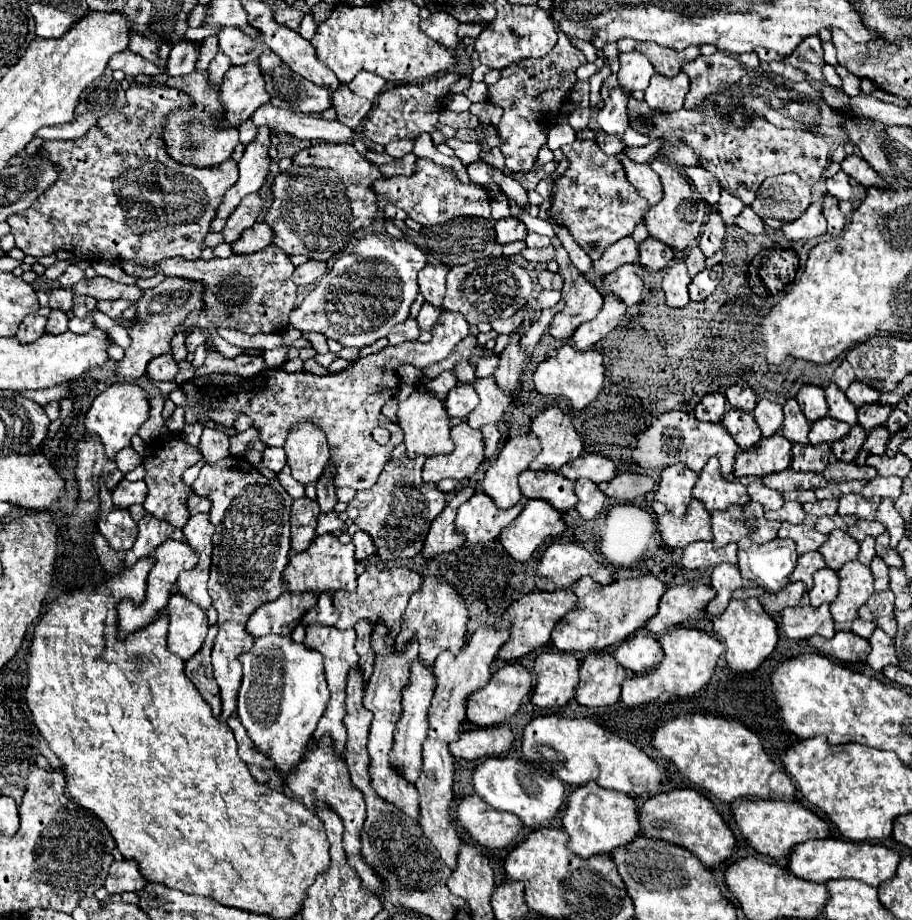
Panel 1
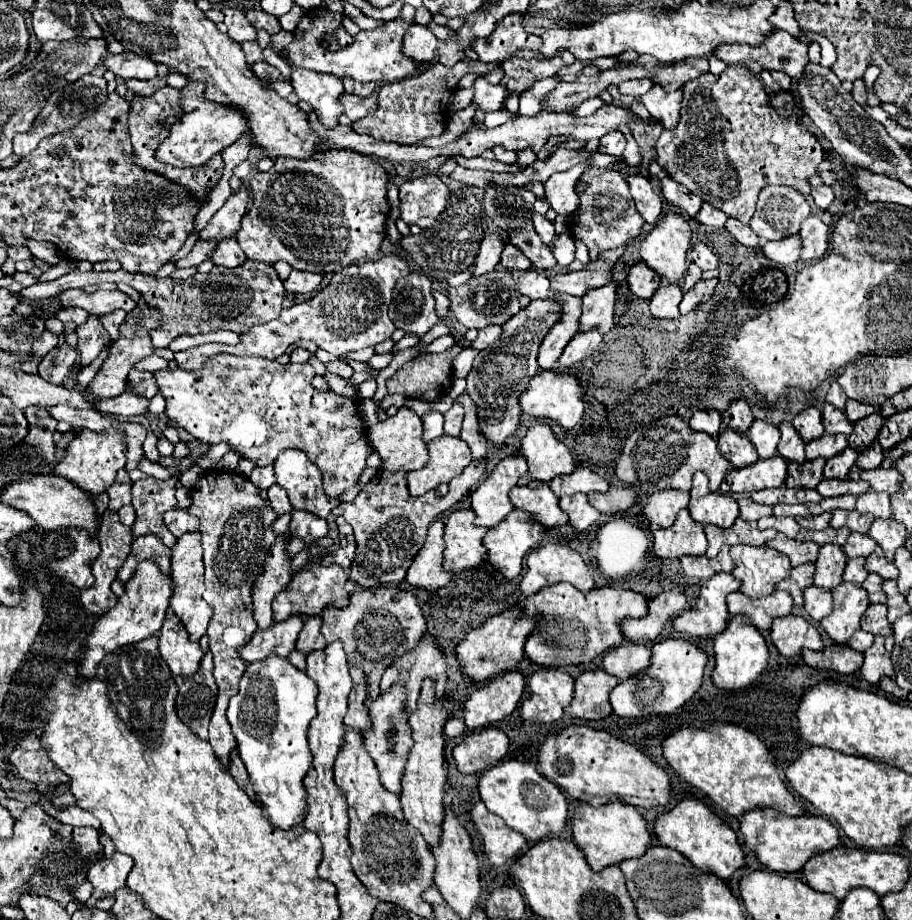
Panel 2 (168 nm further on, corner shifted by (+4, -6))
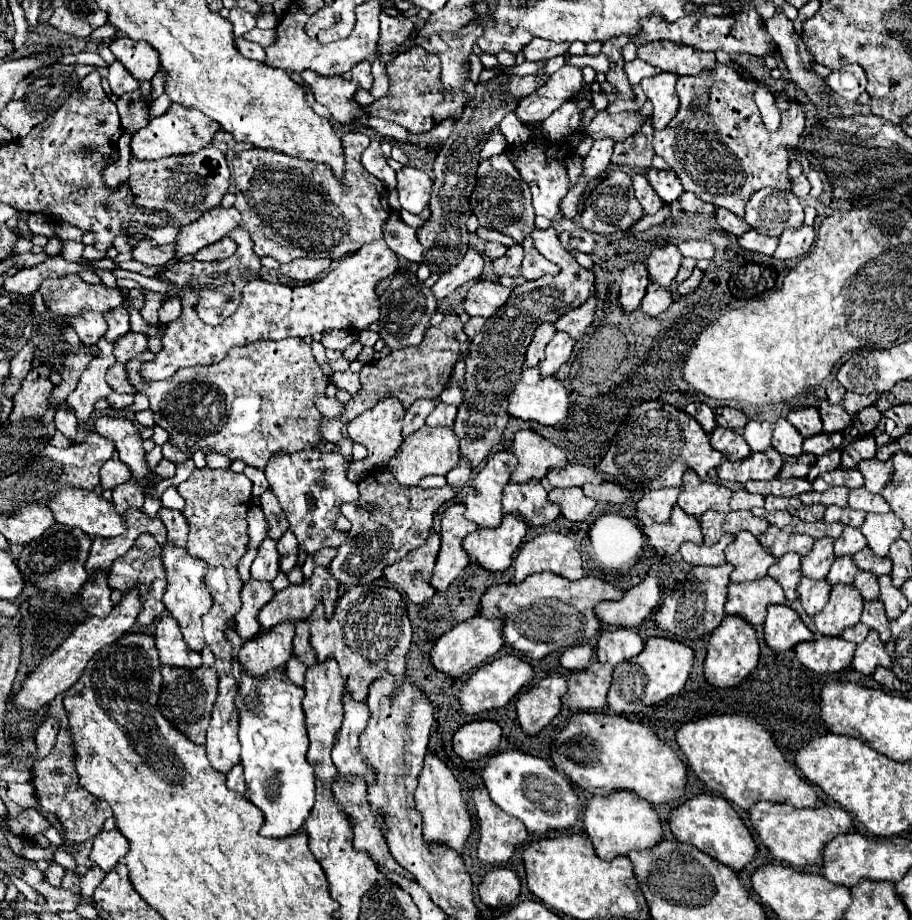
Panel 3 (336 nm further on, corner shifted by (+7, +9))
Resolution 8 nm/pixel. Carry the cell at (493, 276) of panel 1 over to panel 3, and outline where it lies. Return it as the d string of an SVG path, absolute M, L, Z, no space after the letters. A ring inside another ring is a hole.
M479 280L465 296L463 308L469 316L481 316L491 318L499 306L503 306L509 298L511 290L501 286L499 282Z

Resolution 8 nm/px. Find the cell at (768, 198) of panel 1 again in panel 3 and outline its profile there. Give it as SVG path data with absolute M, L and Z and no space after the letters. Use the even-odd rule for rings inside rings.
M763 188L747 202L743 220L751 226L751 230L763 236L779 236L789 228L801 228L803 206L791 192Z

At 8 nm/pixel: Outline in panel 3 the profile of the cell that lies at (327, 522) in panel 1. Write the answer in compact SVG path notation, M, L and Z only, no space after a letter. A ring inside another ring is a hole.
M263 540L259 546L259 554L255 562L251 564L251 576L257 576L257 580L267 580L273 582L275 576L279 574L279 554L275 548L277 542Z

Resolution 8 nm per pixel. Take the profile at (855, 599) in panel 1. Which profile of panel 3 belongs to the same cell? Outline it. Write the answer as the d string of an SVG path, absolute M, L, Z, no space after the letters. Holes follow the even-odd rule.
M837 584L831 590L827 606L813 616L813 622L823 636L835 638L861 620L861 610L863 602L859 600L859 592L855 592L851 584Z

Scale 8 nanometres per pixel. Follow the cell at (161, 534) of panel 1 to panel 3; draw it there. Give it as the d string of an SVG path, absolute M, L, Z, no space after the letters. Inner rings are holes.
M143 534L143 536L139 536L139 538L135 540L133 548L131 548L127 554L119 556L119 558L113 562L113 566L111 566L109 574L107 574L107 584L109 584L109 588L121 590L123 594L127 594L127 592L131 592L131 590L139 590L139 598L141 598L141 604L143 604L143 610L141 610L141 614L137 616L137 626L139 626L139 628L147 628L155 618L161 618L161 616L165 614L165 606L163 606L161 598L163 598L163 592L165 592L167 580L165 580L165 572L163 572L163 564L161 564L161 562L163 562L163 560L161 560L161 546L155 542L155 538ZM135 562L141 564L141 570L137 570L137 568L133 566Z

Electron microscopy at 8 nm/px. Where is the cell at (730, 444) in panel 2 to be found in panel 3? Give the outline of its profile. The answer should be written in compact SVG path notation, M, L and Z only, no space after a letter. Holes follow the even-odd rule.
M715 428L711 432L711 446L715 450L719 450L727 460L737 462L737 460L745 460L751 450L747 446L747 442L743 440L743 436L737 430L729 430L729 428Z

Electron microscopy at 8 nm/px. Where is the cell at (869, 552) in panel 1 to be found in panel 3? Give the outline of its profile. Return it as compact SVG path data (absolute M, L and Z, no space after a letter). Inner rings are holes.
M841 556L833 562L833 566L829 568L829 574L827 574L827 582L831 586L835 584L851 584L855 580L855 574L857 574L857 568L855 568L855 562L851 556Z

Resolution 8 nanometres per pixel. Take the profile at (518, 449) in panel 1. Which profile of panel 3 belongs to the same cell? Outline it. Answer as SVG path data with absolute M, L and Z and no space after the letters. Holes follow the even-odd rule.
M505 450L493 454L485 462L463 500L467 508L467 520L475 522L479 528L497 528L501 524L501 496L515 466L515 454Z

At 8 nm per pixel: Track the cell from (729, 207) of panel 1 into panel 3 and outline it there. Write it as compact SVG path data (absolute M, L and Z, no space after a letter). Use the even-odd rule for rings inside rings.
M683 192L681 198L677 200L681 210L687 210L687 212L699 212L699 214L713 214L717 208L711 206L711 204L705 204L705 202L699 202L699 198L695 194L689 194L689 192Z

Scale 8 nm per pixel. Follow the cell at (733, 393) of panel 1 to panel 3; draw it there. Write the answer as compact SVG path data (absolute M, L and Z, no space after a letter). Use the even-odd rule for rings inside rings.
M717 408L715 418L719 426L731 428L731 430L743 430L747 424L747 416L735 408Z

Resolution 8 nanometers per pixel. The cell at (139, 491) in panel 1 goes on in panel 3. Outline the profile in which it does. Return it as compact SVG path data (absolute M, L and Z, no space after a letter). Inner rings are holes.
M117 452L101 466L101 486L103 490L107 488L115 488L123 482L127 482L131 476L127 472L127 466L125 464L119 464L119 456Z

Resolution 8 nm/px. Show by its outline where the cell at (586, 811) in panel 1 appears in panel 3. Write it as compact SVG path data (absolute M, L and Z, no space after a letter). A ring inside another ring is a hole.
M613 792L611 796L593 796L587 802L583 828L589 834L595 852L603 860L627 856L631 850L647 850L663 840L663 828L655 808L635 792Z

